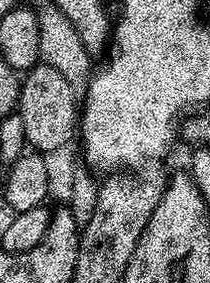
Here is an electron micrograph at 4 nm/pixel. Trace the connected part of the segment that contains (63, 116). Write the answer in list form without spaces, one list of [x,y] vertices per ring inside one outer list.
[[[42,63],[35,65],[32,69],[26,70],[26,72],[22,74],[22,79],[23,86],[21,87],[20,91],[17,111],[21,115],[21,123],[25,126],[25,139],[27,140],[28,146],[30,146],[32,150],[38,151],[43,155],[50,155],[49,153],[55,153],[58,151],[58,149],[65,148],[66,145],[70,143],[71,136],[73,136],[74,133],[76,136],[77,122],[80,120],[81,117],[81,111],[80,108],[77,106],[77,101],[75,105],[75,97],[77,97],[77,90],[75,90],[74,87],[72,87],[72,85],[69,83],[69,79],[65,79],[65,75],[61,75],[61,71],[57,71],[57,67],[49,67],[48,65]]]

